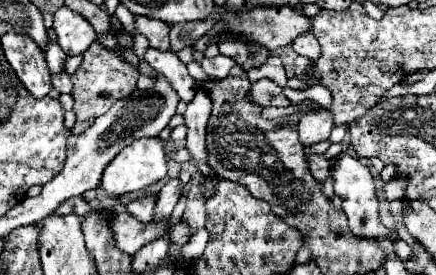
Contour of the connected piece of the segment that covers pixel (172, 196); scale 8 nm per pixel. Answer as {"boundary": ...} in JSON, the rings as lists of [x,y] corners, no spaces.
{"boundary":[[[168,179],[166,185],[160,189],[158,193],[158,201],[156,201],[156,211],[154,211],[154,221],[160,219],[168,219],[172,215],[174,205],[178,203],[182,195],[182,181],[180,179]]]}

